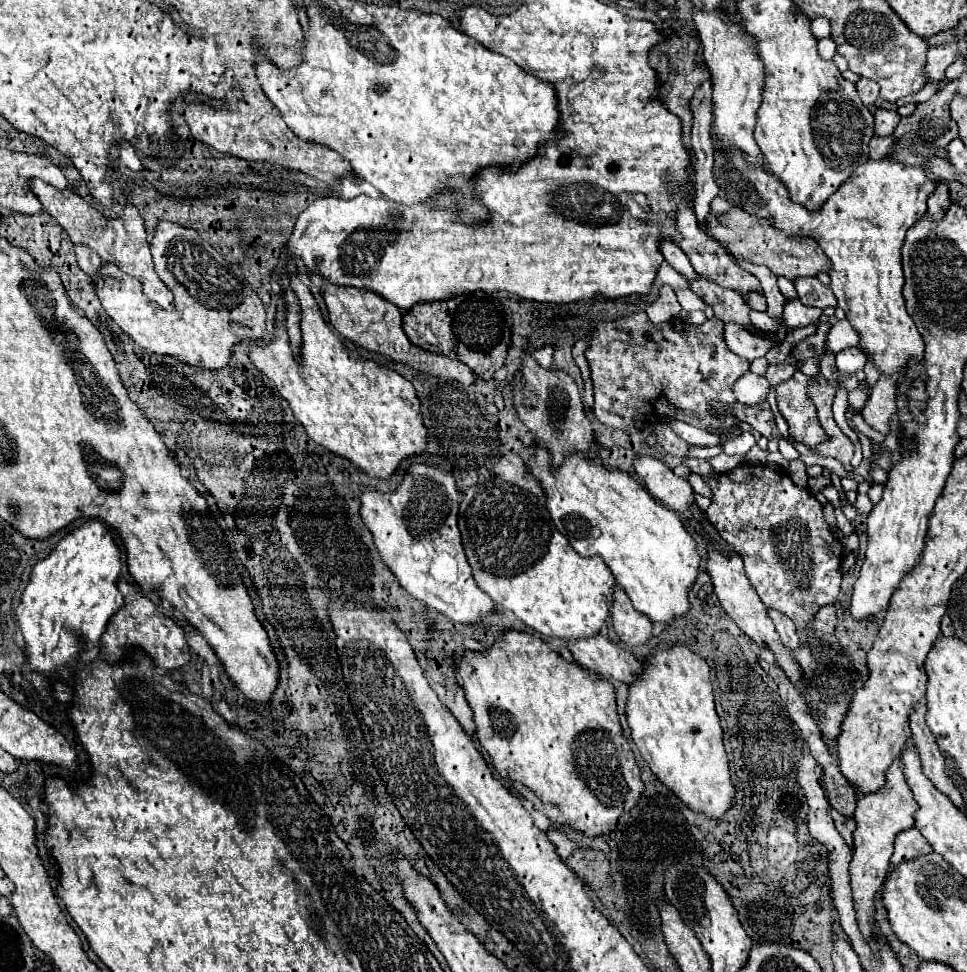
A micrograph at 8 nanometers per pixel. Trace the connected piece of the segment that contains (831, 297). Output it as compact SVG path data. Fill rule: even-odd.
M799 278L799 280L795 280L795 288L799 294L799 300L805 306L815 306L821 310L827 306L837 308L835 294L815 278Z

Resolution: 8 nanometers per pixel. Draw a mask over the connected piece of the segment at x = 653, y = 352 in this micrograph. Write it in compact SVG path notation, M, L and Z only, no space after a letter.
M637 312L627 318L599 324L591 332L589 350L585 352L585 356L589 360L591 380L595 386L593 414L597 416L597 420L615 430L635 428L639 422L639 428L655 434L657 444L671 456L685 458L691 448L689 442L685 442L671 430L669 424L673 420L687 422L701 430L709 430L709 428L723 430L741 424L739 420L735 420L735 416L731 416L731 412L719 412L711 406L713 400L719 400L723 404L733 404L735 396L731 388L735 380L749 370L749 362L743 360L741 356L735 356L727 348L723 340L723 322L717 318L707 320L701 326L693 326L680 317L663 324L651 324L645 312Z

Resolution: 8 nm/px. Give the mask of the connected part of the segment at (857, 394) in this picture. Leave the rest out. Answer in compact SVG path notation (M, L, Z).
M863 380L863 382L859 382L859 386L857 386L853 392L849 392L849 406L851 406L855 412L861 412L861 410L865 408L867 400L869 400L867 380Z

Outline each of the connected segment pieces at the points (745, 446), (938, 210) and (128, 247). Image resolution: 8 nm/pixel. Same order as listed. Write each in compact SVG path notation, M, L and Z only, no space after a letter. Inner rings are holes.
M743 432L741 436L737 436L733 440L727 440L723 444L723 448L725 448L725 454L747 454L755 444L757 444L757 440L753 438L753 434Z
M939 180L937 190L929 198L929 208L927 208L927 214L933 220L941 220L943 212L947 212L947 208L949 208L949 192L943 192L943 190L947 190L947 182Z
M31 180L31 192L39 198L39 202L43 204L43 210L49 216L53 216L57 220L57 224L69 234L73 244L89 246L93 252L97 252L101 256L103 262L115 264L125 274L137 278L143 284L145 296L149 300L157 302L161 308L171 310L175 306L173 294L167 290L167 286L159 280L159 276L153 270L149 242L147 242L147 232L145 232L145 226L143 226L143 218L139 216L135 206L131 206L131 204L125 206L123 218L109 220L109 218L103 218L103 216L91 216L91 214L95 214L91 210L91 206L85 200L81 200L81 196L77 196L71 190L59 192L57 188L53 188L53 186L49 186L49 184L41 182L41 180Z

